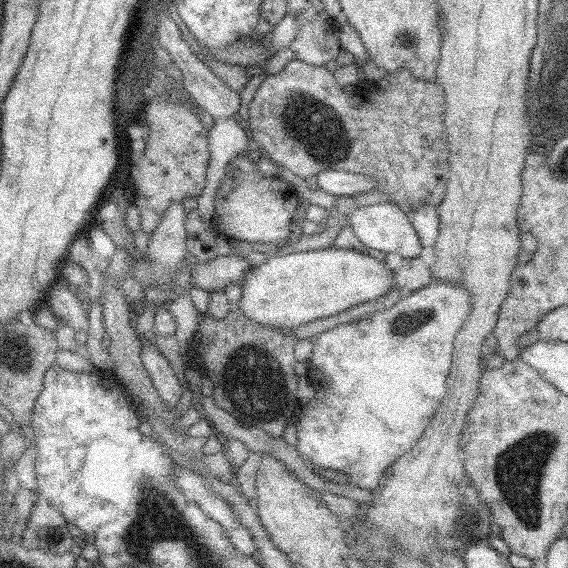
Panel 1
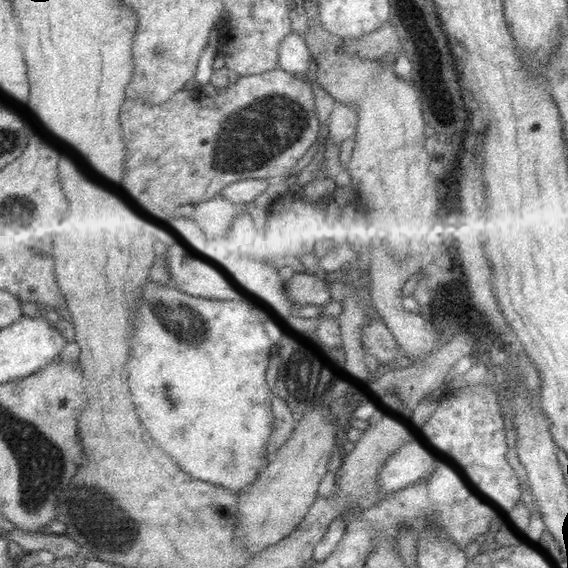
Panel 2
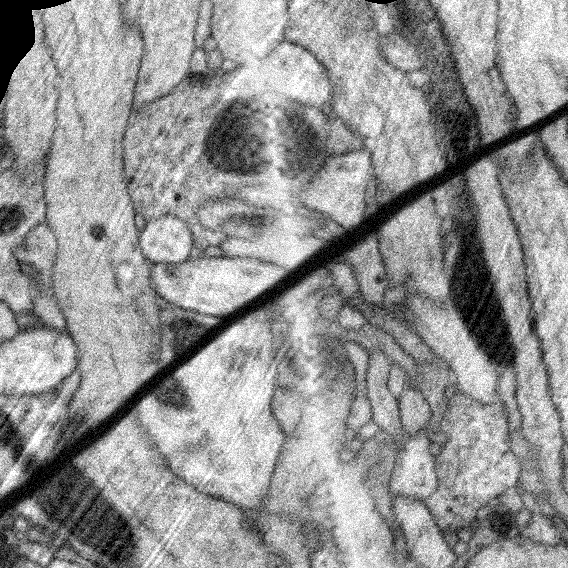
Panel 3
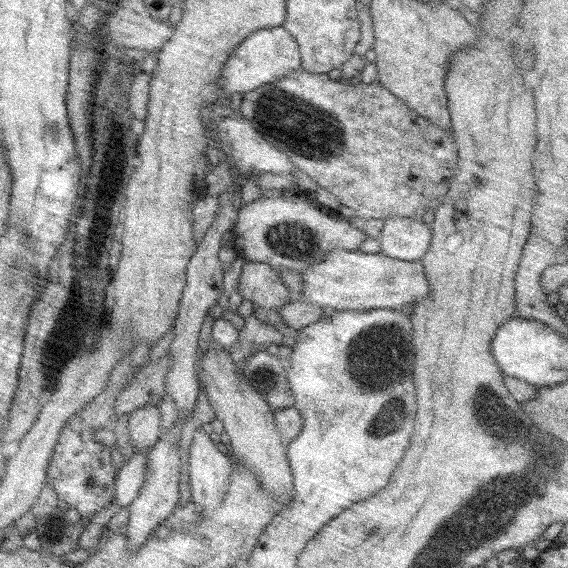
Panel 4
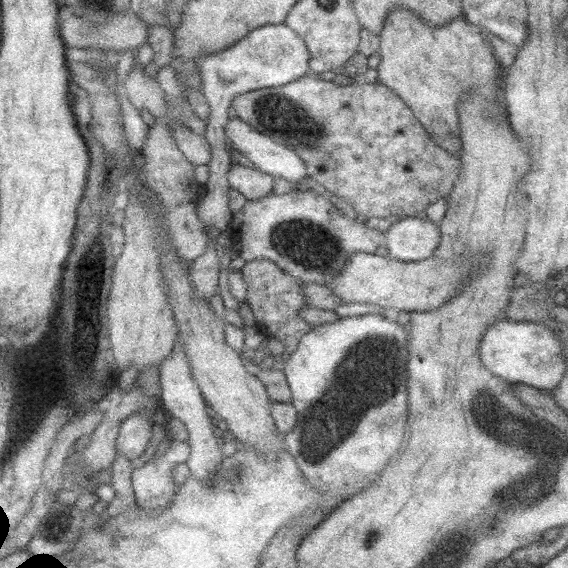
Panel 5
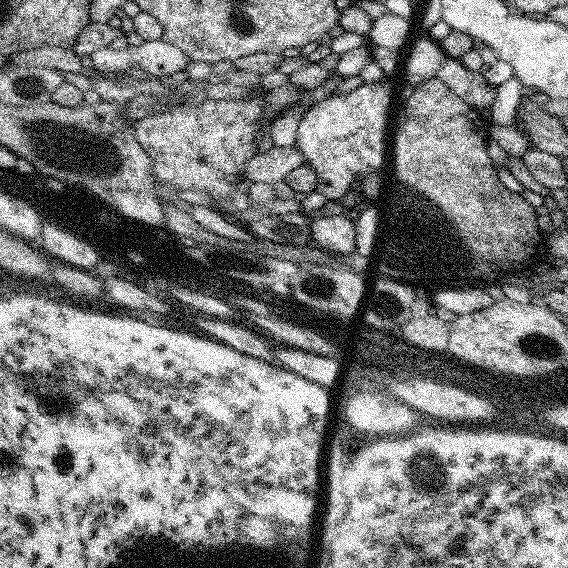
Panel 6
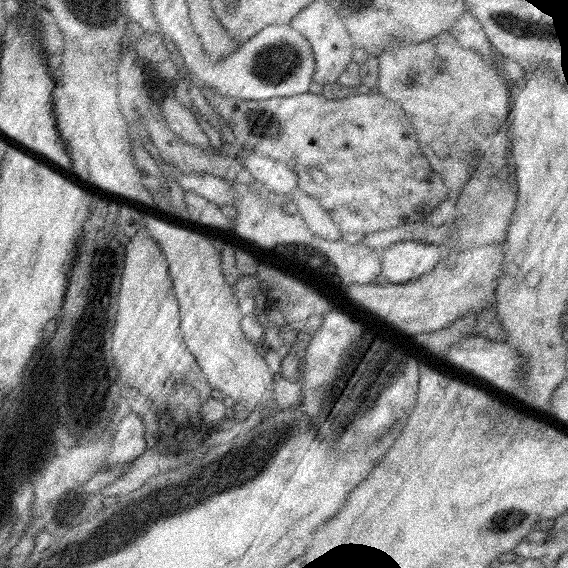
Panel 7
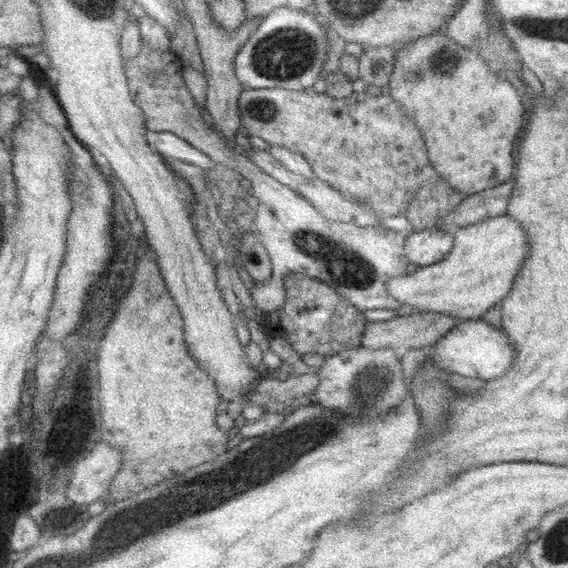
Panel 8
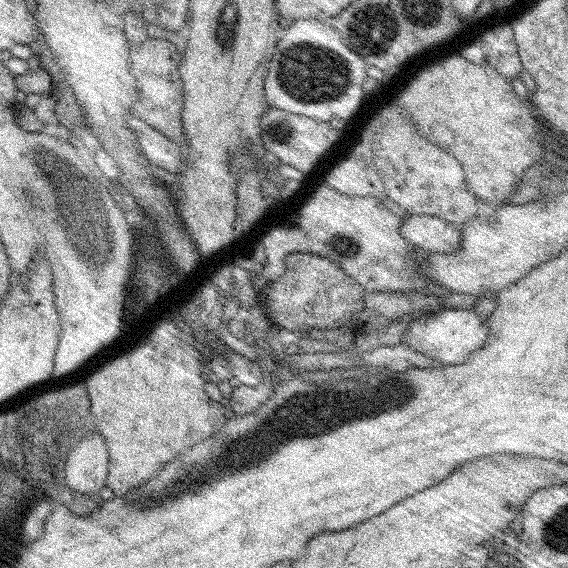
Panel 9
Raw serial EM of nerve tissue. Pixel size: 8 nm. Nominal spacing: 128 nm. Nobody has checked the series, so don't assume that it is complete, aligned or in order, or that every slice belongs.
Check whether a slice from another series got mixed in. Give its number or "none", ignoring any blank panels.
6

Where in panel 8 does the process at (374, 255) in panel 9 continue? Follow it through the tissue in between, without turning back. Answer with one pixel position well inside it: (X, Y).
(357, 263)

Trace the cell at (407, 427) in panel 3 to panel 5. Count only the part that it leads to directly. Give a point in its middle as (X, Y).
(137, 433)

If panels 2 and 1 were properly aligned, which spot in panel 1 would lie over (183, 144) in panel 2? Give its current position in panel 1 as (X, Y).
(382, 135)

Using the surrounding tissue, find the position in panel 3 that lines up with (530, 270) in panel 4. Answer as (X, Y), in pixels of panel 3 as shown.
(45, 267)

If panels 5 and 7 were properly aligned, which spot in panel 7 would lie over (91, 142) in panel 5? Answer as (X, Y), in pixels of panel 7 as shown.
(82, 157)

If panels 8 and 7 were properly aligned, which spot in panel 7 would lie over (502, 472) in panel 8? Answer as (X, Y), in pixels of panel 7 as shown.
(504, 456)

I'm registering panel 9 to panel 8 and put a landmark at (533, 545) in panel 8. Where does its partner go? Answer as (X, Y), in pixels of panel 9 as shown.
(524, 537)

